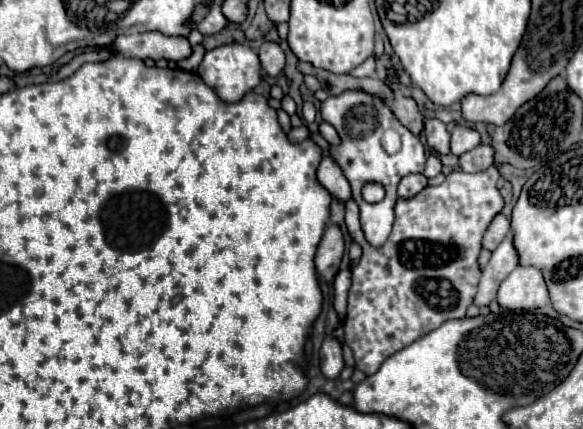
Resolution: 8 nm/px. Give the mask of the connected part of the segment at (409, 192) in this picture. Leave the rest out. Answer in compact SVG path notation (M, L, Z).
M408 174L400 181L397 188L399 198L412 198L428 184L428 178L424 174Z

